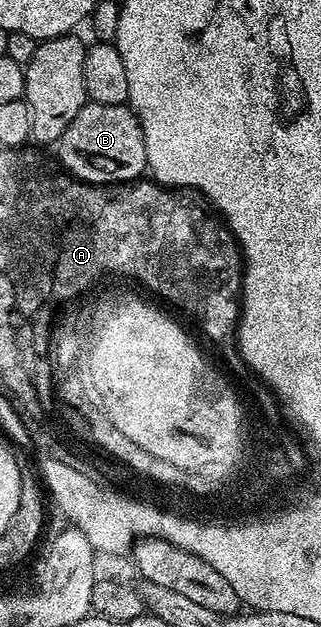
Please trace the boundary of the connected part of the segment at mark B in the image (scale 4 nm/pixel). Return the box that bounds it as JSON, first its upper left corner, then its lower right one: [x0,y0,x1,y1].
[55,102,147,185]

